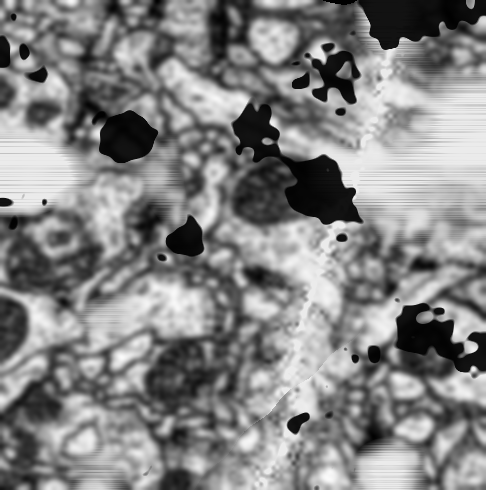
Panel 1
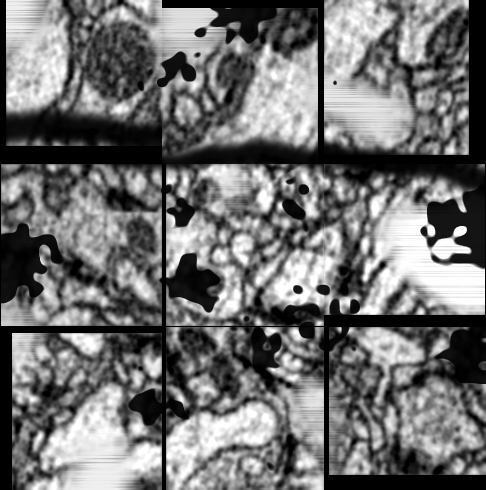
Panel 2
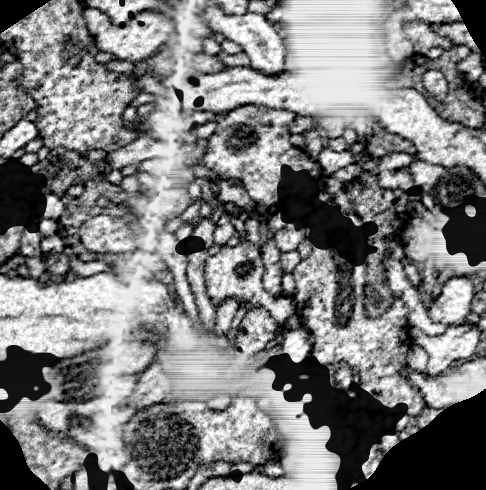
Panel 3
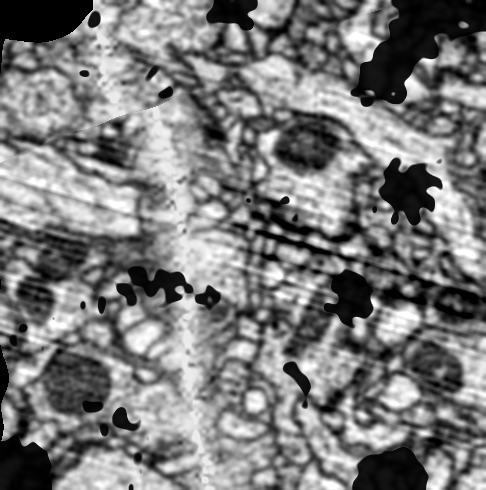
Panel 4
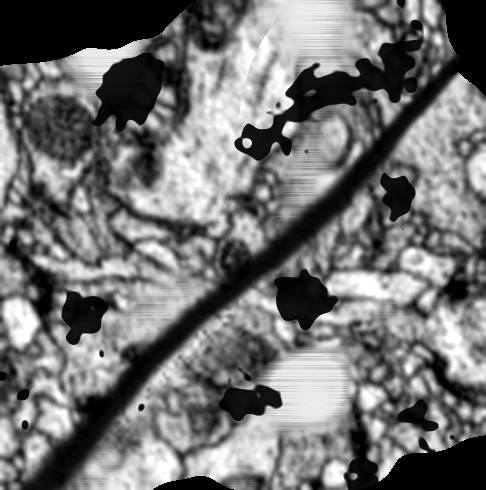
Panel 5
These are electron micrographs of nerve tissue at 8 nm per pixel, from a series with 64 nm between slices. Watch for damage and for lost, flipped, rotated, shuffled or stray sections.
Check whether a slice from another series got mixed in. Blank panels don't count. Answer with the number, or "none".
none

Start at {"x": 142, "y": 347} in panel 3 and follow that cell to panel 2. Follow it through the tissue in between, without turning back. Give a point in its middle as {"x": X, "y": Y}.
{"x": 187, "y": 112}

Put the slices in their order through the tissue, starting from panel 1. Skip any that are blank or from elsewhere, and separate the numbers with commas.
1, 4, 3, 2, 5

